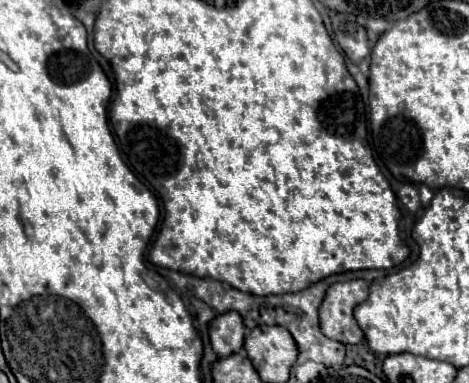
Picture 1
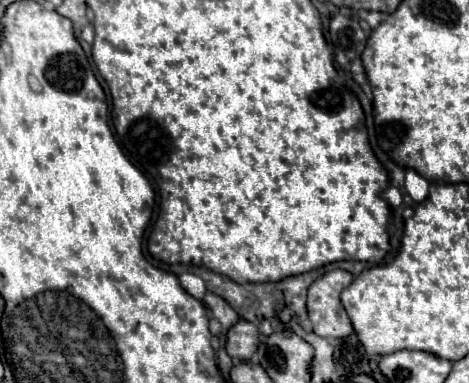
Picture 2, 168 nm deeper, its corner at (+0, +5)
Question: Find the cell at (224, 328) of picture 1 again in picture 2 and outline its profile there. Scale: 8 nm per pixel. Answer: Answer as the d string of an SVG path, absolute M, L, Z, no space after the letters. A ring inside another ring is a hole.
M240 320L236 326L230 328L228 332L228 342L226 342L226 352L242 362L248 362L252 358L252 354L258 348L258 340L260 332L254 324Z

